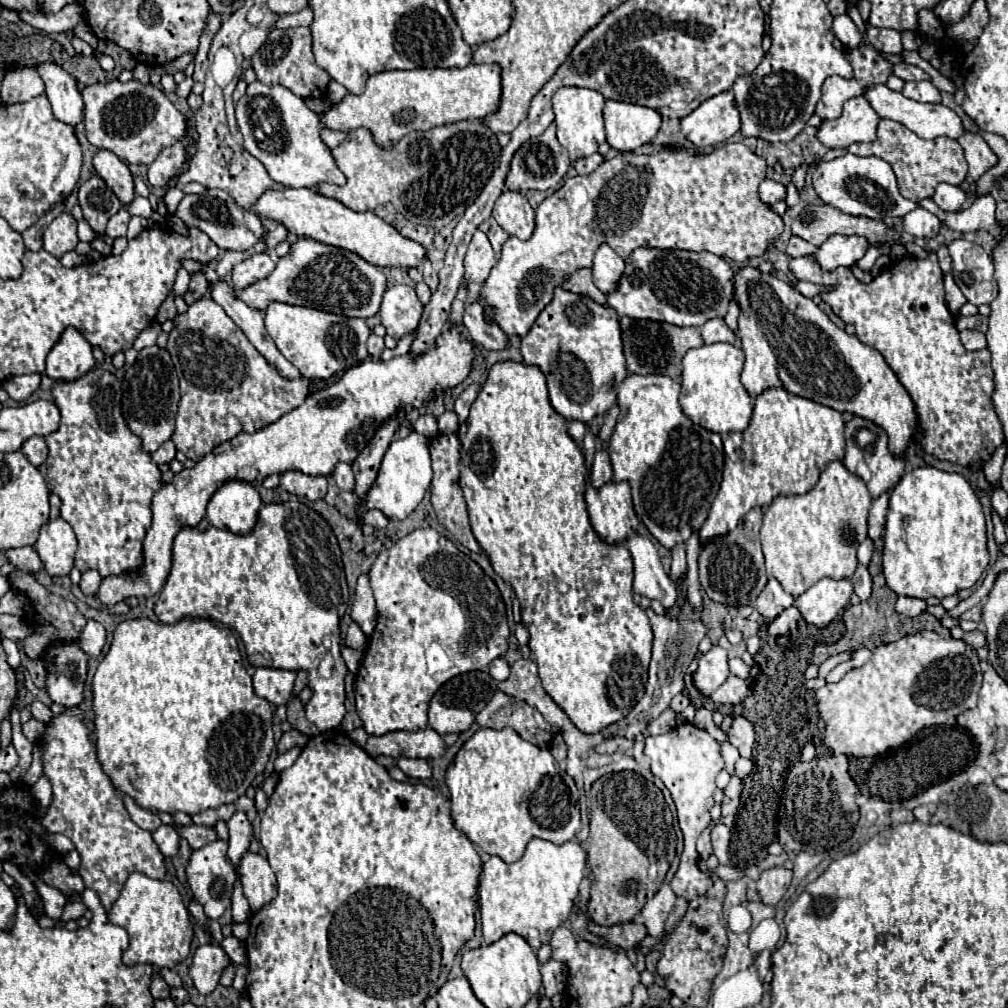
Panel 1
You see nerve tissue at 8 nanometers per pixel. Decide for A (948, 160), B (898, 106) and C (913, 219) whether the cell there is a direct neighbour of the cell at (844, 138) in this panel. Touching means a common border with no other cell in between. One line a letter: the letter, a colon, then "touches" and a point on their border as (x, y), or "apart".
A: touches (866, 141)
B: touches (872, 106)
C: apart

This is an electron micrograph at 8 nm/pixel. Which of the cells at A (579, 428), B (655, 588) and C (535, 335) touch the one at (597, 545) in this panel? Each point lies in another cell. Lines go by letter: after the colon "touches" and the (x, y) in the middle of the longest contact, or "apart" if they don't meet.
A: touches (571, 438)
B: touches (632, 567)
C: touches (547, 389)

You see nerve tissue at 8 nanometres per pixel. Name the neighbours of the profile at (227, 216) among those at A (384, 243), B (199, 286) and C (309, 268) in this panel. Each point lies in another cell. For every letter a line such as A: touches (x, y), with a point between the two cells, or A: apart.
A: touches (258, 215)
B: apart
C: apart

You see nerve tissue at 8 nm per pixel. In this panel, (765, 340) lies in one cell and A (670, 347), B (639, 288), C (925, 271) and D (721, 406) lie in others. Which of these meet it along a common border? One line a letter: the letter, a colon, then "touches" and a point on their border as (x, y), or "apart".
A: apart
B: touches (733, 282)
C: touches (896, 378)
D: touches (742, 371)

